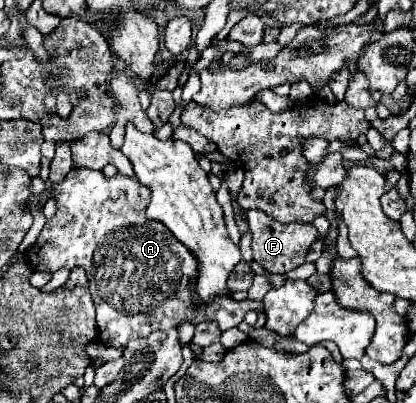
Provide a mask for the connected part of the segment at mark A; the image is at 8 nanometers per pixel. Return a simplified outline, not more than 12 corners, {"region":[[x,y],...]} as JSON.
{"region":[[71,169],[25,259],[85,269],[99,339],[237,327],[193,301],[199,261],[123,173]]}

